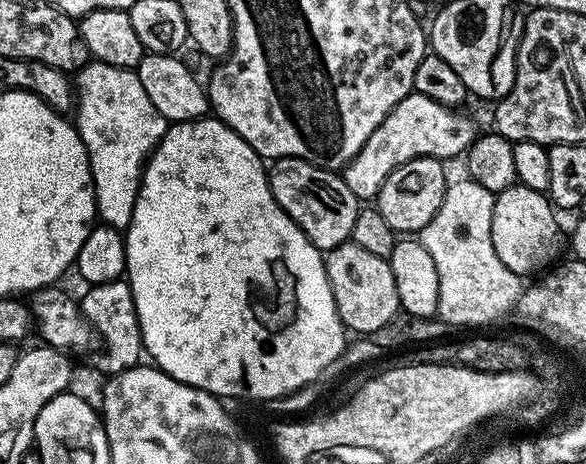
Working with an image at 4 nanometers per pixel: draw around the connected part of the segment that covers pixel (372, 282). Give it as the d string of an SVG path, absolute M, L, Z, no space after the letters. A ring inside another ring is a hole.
M347 243L329 250L324 257L328 283L336 303L336 311L351 334L373 335L376 327L384 327L388 319L400 312L396 279L387 258L371 255L364 247Z

